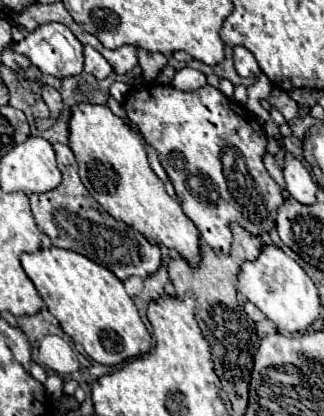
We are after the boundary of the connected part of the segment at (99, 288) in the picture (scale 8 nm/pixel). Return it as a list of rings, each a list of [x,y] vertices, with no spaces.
[[[51,246],[47,250],[39,250],[33,254],[23,254],[21,256],[21,266],[29,280],[35,284],[37,292],[41,294],[45,306],[49,312],[59,320],[61,328],[99,364],[121,364],[127,358],[141,356],[151,348],[151,336],[145,328],[145,324],[139,318],[139,312],[133,304],[133,300],[127,296],[123,282],[109,272],[107,268],[91,262],[83,254],[77,254],[73,250],[63,250],[57,246]]]

